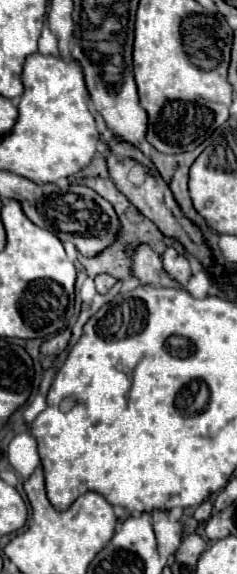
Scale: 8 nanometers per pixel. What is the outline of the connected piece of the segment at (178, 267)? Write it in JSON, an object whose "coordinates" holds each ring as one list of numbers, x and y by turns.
{"coordinates":[[166,248,166,252,162,254,162,262,166,272,176,278,182,286,188,284,190,276,192,276,192,268,190,268,190,260,184,254,178,254,174,248]]}

